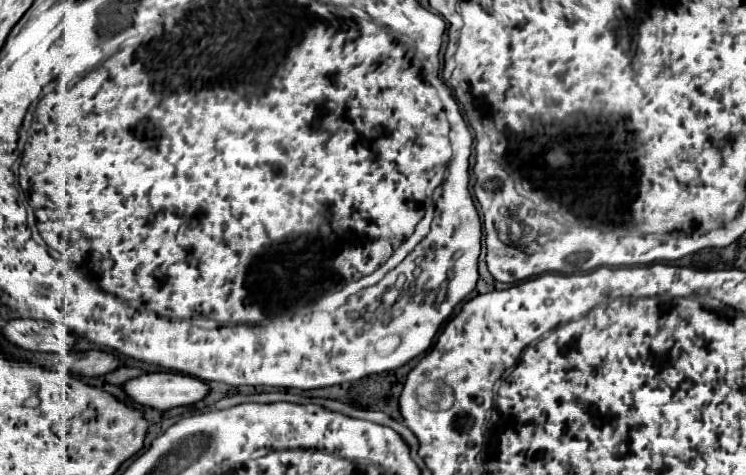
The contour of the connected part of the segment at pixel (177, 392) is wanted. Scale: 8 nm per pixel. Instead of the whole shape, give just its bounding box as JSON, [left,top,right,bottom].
[125,372,209,410]

